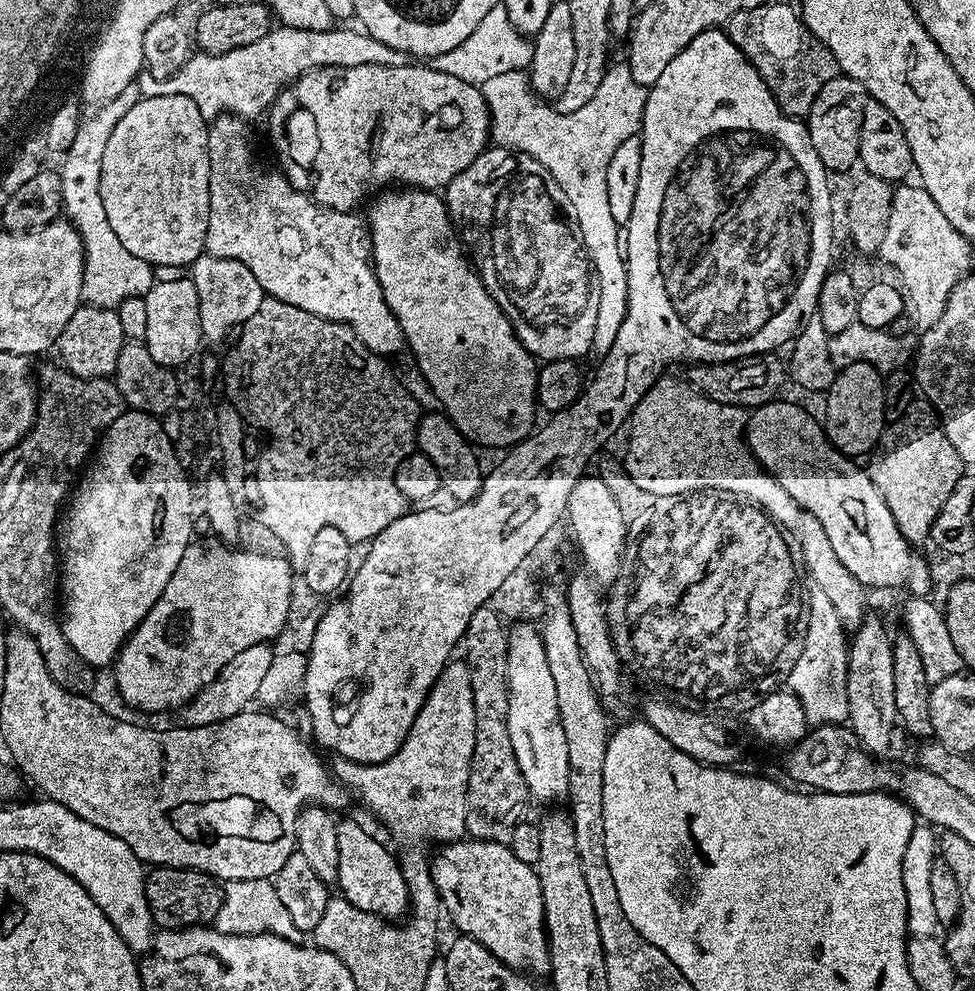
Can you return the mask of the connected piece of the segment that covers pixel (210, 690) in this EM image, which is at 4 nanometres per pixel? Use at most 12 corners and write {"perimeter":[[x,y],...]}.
{"perimeter":[[271,643],[234,654],[179,709],[186,728],[234,718],[253,703]]}

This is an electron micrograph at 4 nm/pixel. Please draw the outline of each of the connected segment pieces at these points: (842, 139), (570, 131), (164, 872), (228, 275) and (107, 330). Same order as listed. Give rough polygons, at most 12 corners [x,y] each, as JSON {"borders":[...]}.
{"borders":[[[856,79],[822,86],[806,117],[829,173],[860,157],[868,101]],[[609,63],[557,112],[524,70],[479,85],[491,139],[554,174],[581,234],[622,232],[606,170],[648,88]],[[152,866],[144,894],[157,929],[208,926],[222,888],[193,868]],[[242,262],[190,265],[200,334],[227,341],[266,299]],[[81,303],[54,352],[82,378],[113,375],[126,339],[115,308]]]}

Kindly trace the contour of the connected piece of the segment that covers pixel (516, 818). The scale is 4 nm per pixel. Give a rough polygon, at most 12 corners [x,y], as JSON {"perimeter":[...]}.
{"perimeter":[[474,712],[466,833],[507,844],[530,800],[508,712]]}

